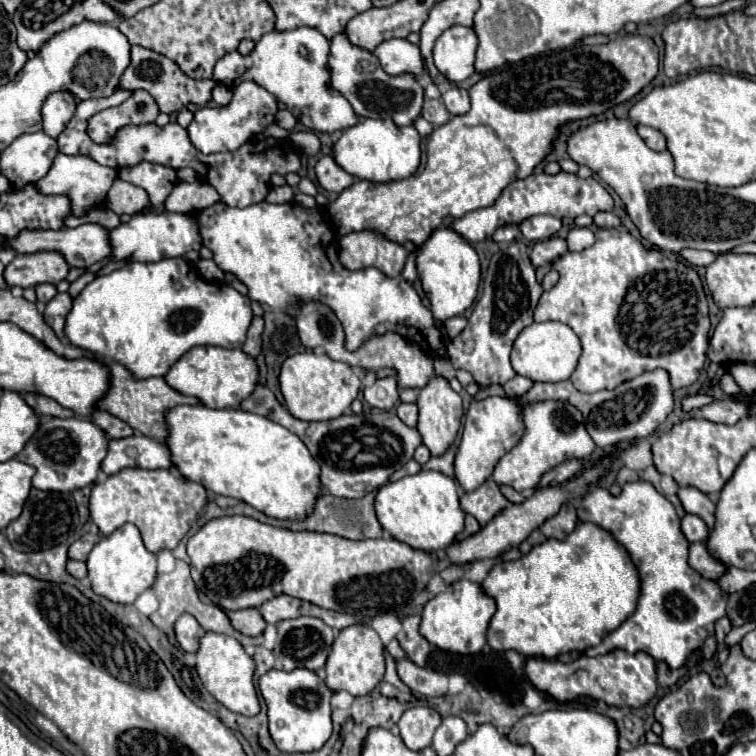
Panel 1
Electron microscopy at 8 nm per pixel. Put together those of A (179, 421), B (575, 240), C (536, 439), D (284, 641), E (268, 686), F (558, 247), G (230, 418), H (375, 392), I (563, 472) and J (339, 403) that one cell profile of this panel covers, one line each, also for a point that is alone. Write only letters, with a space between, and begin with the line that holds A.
A G
B
C
D
E
F
H
I
J

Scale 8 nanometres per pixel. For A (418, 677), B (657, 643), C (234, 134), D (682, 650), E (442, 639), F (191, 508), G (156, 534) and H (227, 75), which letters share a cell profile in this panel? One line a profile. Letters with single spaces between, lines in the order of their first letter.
A
B D
C
E
F G
H

